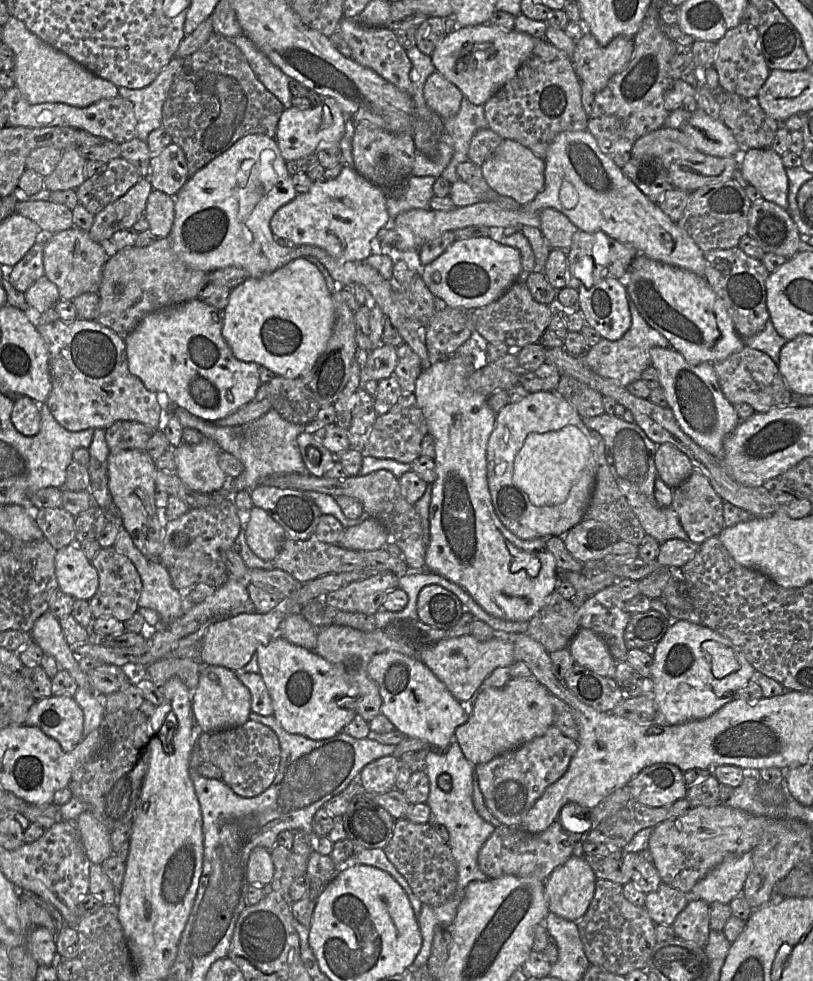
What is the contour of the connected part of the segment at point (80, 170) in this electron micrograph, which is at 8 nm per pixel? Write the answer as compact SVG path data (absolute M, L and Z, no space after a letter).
M77 146L63 151L61 159L54 171L44 178L44 189L50 192L78 188L85 180L85 164Z

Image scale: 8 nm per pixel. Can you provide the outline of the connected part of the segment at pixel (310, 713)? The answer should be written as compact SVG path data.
M279 636L260 646L255 655L259 674L271 697L273 716L288 733L313 740L327 739L341 733L357 716L354 708L337 705L338 697L344 699L341 701L355 703L356 689L351 687L337 667L313 650L296 646Z

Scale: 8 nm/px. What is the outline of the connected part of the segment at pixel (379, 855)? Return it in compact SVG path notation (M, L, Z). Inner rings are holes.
M355 847L355 853L351 856L351 858L345 863L339 864L338 867L340 867L340 870L342 870L356 864L369 865L381 869L387 872L388 874L391 874L409 896L409 900L414 908L415 915L418 918L418 915L422 908L422 903L414 895L404 877L396 870L393 864L388 860L383 849L375 848L357 850Z

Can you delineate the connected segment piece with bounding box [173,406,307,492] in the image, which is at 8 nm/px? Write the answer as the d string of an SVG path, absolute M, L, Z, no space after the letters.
M174 407L173 413L183 428L193 428L202 433L204 438L215 441L223 451L232 454L243 465L241 474L235 478L228 477L225 489L233 488L235 492L251 490L260 481L272 475L284 473L307 473L303 463L297 437L305 431L305 425L295 424L283 419L274 409L251 422L236 426L216 426L198 416L191 414L184 408Z

